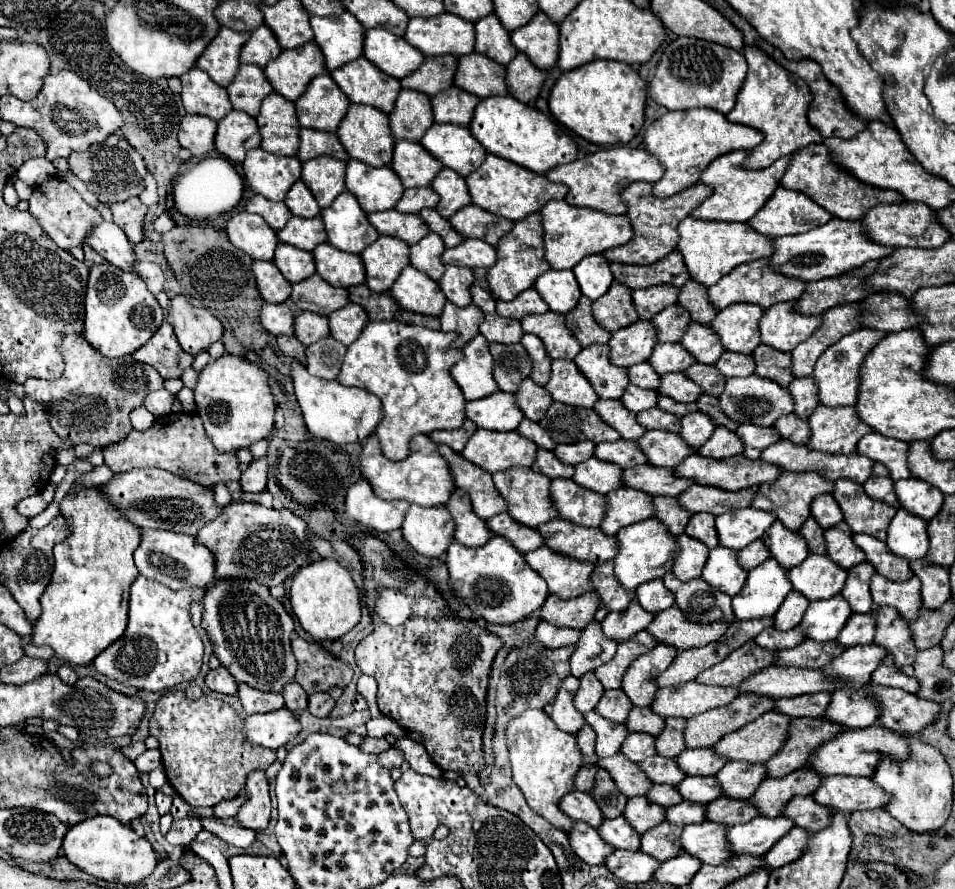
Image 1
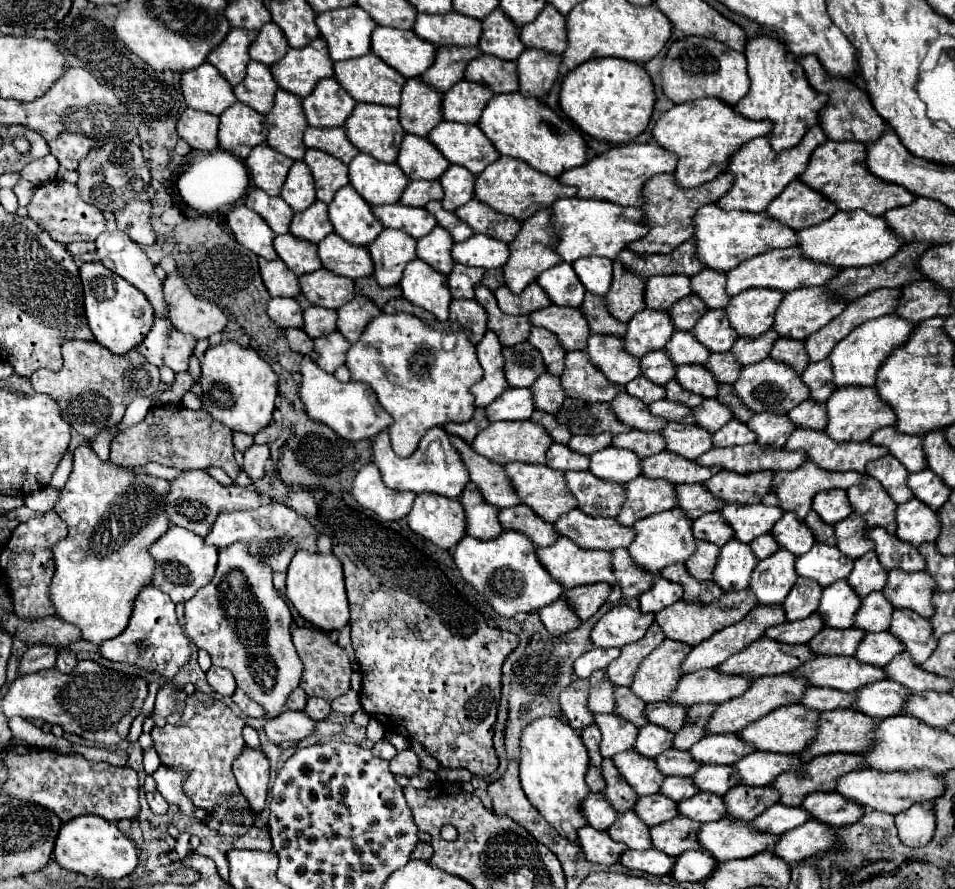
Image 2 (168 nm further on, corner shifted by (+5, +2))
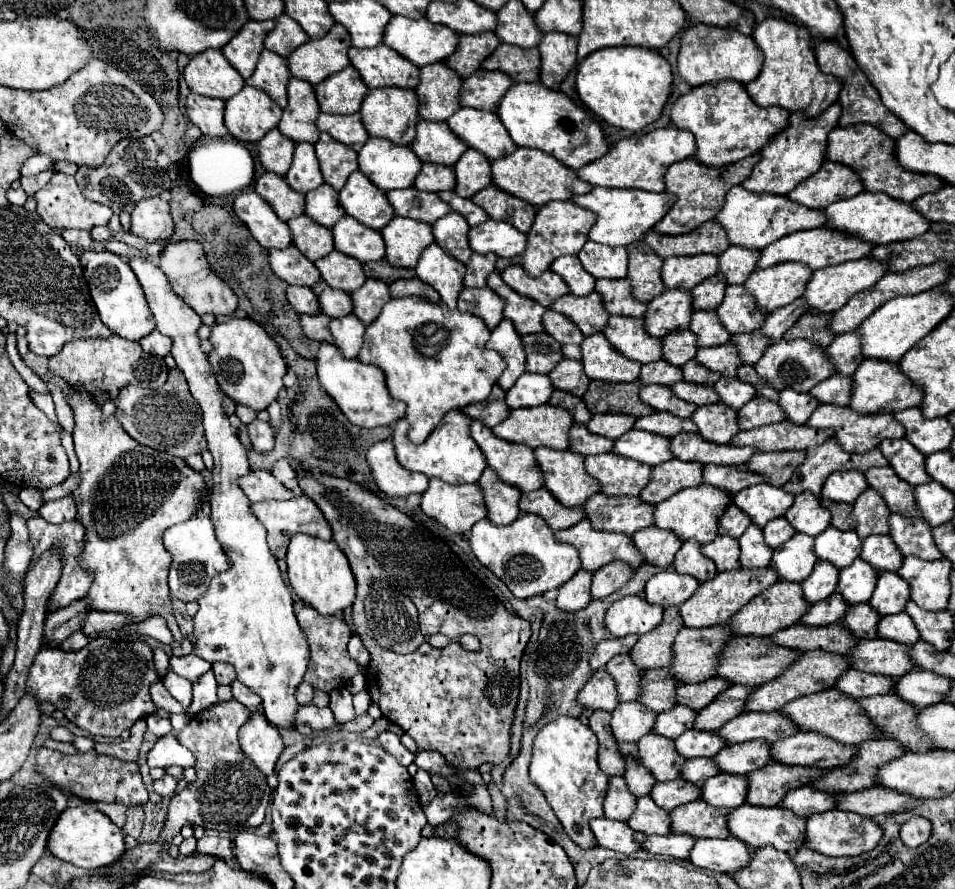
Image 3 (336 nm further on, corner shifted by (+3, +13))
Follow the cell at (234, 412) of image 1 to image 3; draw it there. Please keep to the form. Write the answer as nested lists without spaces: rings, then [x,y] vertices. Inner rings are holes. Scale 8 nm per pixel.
[[[234,317],[226,323],[212,325],[210,341],[214,345],[214,351],[208,355],[208,361],[216,373],[220,389],[236,403],[248,405],[256,411],[266,409],[284,387],[282,377],[286,375],[286,361],[280,355],[278,343],[266,333],[262,325],[258,325],[250,317]]]

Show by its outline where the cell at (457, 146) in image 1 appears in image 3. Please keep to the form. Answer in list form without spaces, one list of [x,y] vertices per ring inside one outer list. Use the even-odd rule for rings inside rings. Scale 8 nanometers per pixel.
[[[462,107],[446,123],[462,141],[484,153],[490,161],[496,161],[518,149],[512,137],[506,133],[506,127],[502,127],[502,121],[498,121],[498,115],[492,111]]]

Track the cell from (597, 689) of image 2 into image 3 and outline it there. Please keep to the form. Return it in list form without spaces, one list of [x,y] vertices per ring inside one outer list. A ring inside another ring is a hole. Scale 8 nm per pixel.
[[[618,655],[608,661],[606,669],[616,679],[620,701],[636,701],[642,693],[642,669],[630,659],[630,655]]]

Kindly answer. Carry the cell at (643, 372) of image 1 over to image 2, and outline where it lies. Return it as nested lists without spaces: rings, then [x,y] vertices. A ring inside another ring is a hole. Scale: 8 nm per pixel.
[[[656,350],[656,352],[640,358],[640,370],[642,370],[644,378],[652,380],[658,386],[664,386],[666,382],[670,382],[674,378],[676,366],[668,360],[664,350]]]

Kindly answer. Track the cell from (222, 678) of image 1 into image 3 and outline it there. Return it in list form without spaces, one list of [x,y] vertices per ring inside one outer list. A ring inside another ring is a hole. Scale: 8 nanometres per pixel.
[[[214,663],[214,665],[212,665],[212,671],[214,671],[216,681],[218,681],[220,685],[230,685],[230,683],[236,679],[236,671],[234,671],[234,667],[228,665],[228,663]]]

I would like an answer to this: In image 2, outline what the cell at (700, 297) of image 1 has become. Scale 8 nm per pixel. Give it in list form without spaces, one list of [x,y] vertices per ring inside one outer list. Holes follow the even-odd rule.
[[[704,268],[696,276],[690,278],[692,282],[692,292],[704,300],[708,310],[718,310],[728,304],[728,294],[724,292],[724,274],[722,272],[712,272]]]

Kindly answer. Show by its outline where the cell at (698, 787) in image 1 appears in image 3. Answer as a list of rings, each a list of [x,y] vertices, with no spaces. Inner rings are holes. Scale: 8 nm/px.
[[[748,741],[742,745],[726,745],[714,759],[718,767],[732,775],[748,775],[772,761],[772,745],[768,741]]]

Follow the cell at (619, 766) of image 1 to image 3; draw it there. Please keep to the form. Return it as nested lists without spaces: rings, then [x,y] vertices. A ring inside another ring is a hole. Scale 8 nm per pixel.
[[[648,733],[638,741],[640,747],[640,761],[654,773],[658,781],[678,779],[686,757],[682,757],[672,739],[666,739],[656,733]]]

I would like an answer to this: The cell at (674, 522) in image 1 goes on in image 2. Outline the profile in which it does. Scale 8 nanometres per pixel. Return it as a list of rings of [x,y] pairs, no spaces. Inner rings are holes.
[[[680,484],[676,486],[676,508],[680,508],[690,520],[700,518],[706,512],[718,510],[716,500],[704,492],[702,484]]]

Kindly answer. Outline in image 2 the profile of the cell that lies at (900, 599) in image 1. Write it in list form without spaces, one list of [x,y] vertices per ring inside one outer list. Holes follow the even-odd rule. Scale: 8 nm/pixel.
[[[890,570],[882,594],[894,608],[908,608],[922,618],[932,616],[932,580],[922,572]]]

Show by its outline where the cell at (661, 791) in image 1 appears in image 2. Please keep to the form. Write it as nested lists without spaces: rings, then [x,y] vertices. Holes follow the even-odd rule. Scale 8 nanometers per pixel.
[[[678,776],[664,778],[662,788],[660,788],[660,794],[668,796],[674,802],[680,802],[684,798],[692,798],[696,792],[698,792],[698,788],[694,788],[690,778],[678,778]]]

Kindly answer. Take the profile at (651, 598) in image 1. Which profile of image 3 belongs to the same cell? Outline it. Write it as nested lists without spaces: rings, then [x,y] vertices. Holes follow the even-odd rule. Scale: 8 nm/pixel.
[[[664,569],[646,583],[646,601],[662,607],[680,605],[688,601],[698,587],[698,579],[690,575],[680,575],[674,569]]]

